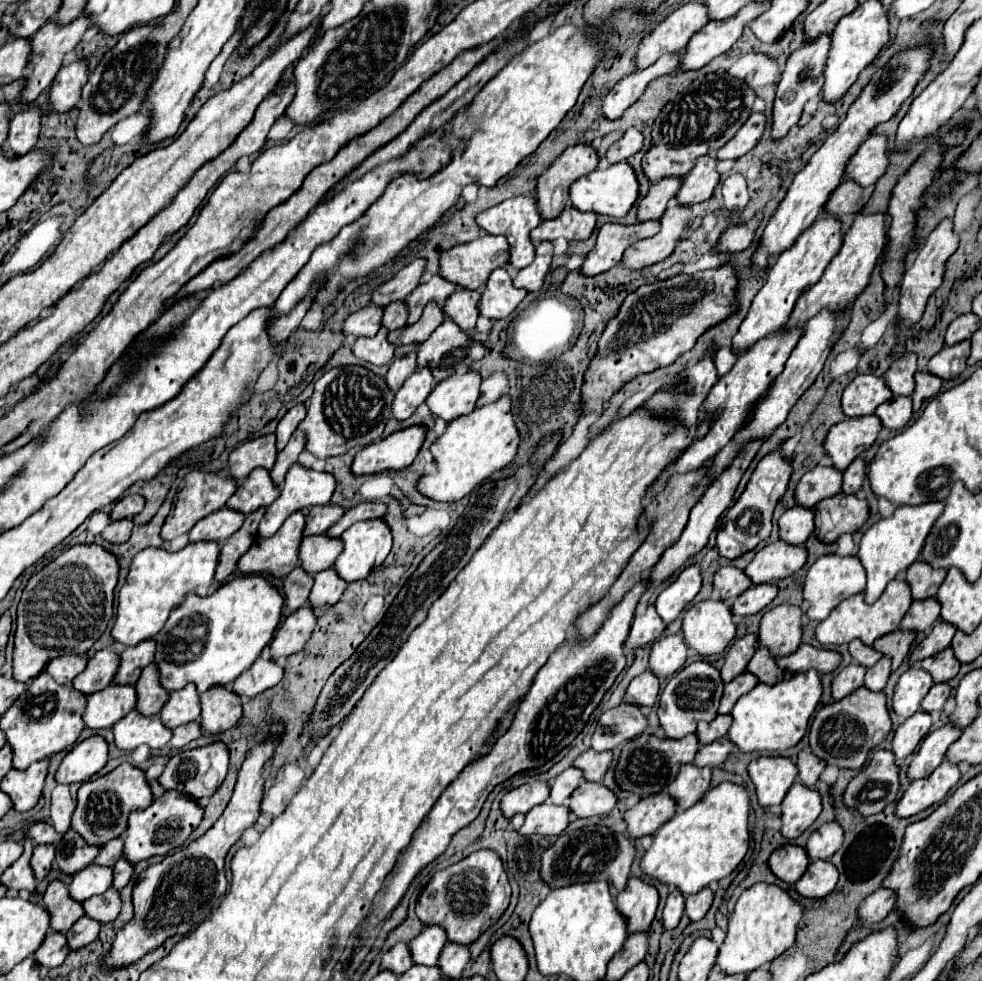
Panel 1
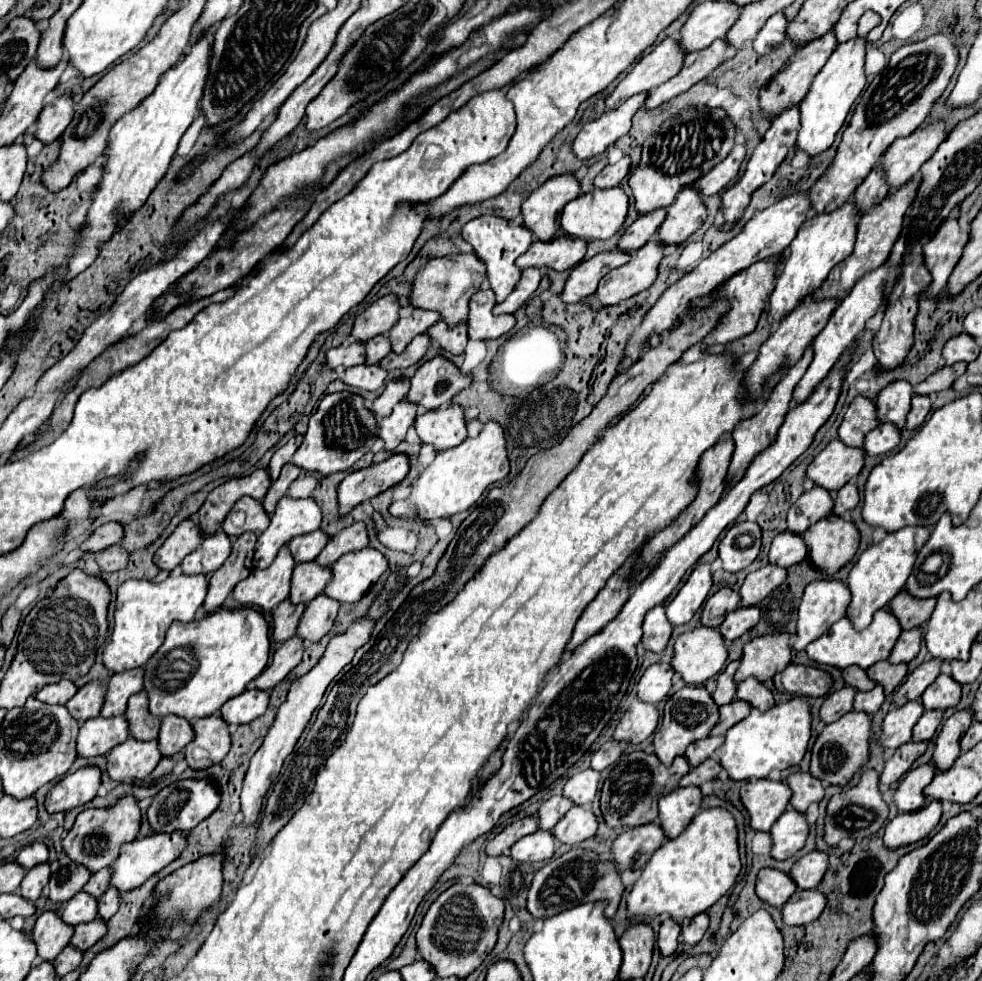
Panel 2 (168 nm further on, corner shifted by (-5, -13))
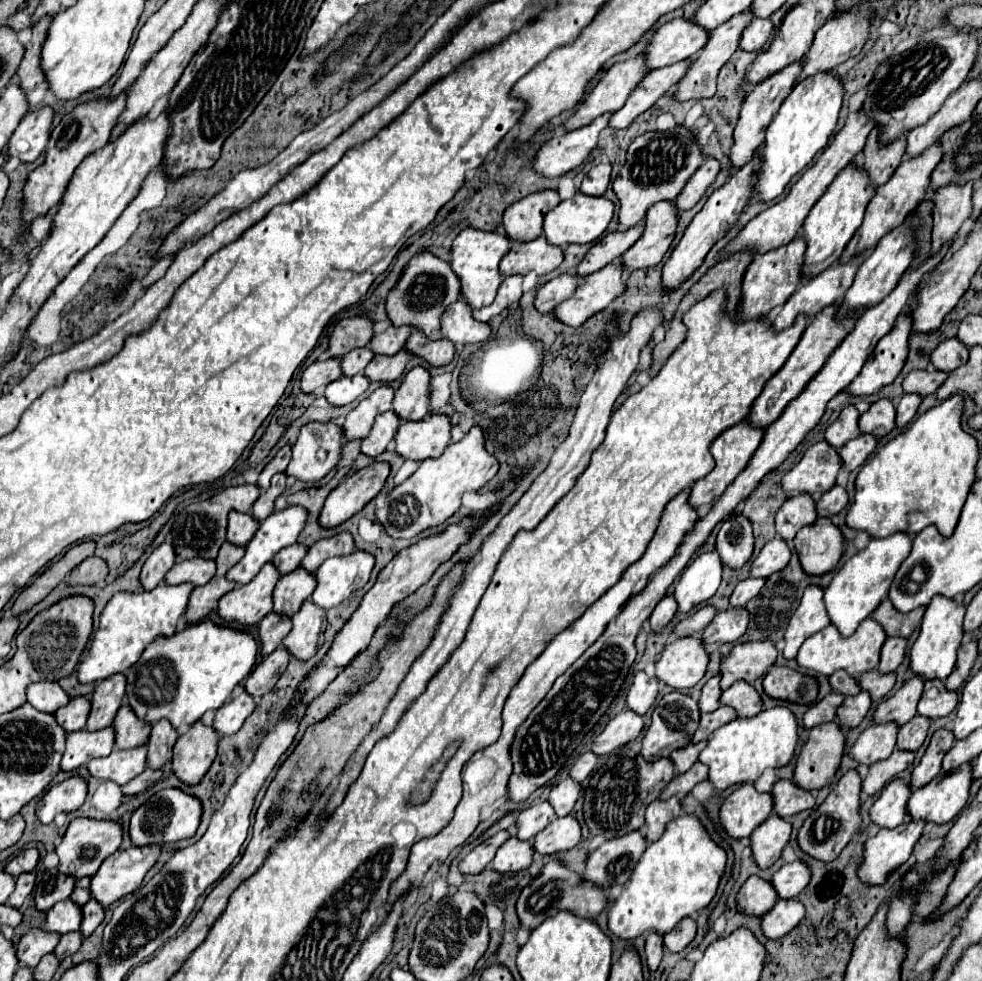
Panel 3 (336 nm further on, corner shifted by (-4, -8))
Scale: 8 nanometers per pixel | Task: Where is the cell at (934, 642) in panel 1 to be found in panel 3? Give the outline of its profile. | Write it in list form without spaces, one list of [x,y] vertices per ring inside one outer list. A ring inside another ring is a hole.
[[[911,677],[905,681],[905,685],[891,697],[887,697],[883,703],[877,705],[873,723],[885,723],[885,721],[897,721],[899,725],[905,725],[909,719],[917,715],[917,703],[923,691],[923,679]]]

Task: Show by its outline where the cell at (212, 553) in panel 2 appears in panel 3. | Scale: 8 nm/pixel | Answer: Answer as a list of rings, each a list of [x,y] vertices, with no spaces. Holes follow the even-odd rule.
[[[193,557],[193,559],[187,559],[187,561],[177,561],[171,571],[167,573],[165,581],[167,583],[193,583],[193,585],[205,585],[207,581],[213,579],[215,575],[215,561],[211,559],[199,559],[199,557]]]

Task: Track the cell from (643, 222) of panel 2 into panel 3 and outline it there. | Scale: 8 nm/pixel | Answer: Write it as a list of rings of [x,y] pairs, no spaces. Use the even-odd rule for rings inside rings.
[[[643,223],[631,227],[631,229],[625,229],[625,231],[615,231],[615,233],[609,233],[605,237],[601,237],[593,247],[591,251],[585,255],[585,259],[579,263],[579,267],[575,269],[577,275],[585,277],[585,275],[591,275],[599,269],[603,269],[605,265],[613,263],[617,257],[621,257],[639,237],[643,235]]]

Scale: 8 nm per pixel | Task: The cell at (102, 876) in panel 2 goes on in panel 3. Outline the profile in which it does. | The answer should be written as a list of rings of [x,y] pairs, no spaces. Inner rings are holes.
[[[85,877],[85,879],[79,879],[75,883],[75,891],[71,893],[71,899],[79,901],[79,905],[85,905],[89,899],[91,899],[91,889],[89,889],[89,879],[91,877]]]

